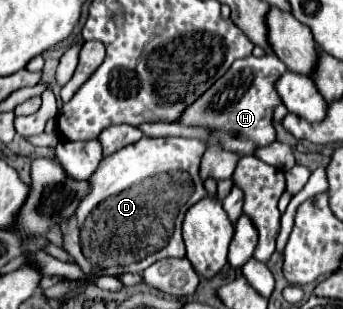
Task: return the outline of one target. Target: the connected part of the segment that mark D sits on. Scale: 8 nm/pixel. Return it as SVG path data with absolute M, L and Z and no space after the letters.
M142 137L138 143L132 143L130 147L124 147L120 151L116 151L114 155L110 157L104 157L102 163L98 165L98 171L94 171L94 175L90 175L88 179L88 193L86 197L82 199L82 203L78 205L76 213L72 215L72 219L62 219L60 223L60 231L62 231L62 237L64 237L64 251L78 263L78 267L82 269L80 265L80 253L84 255L84 259L88 261L90 265L90 275L124 275L124 273L142 273L148 265L152 265L154 261L158 259L166 259L166 257L184 257L184 241L182 241L182 219L186 215L186 211L202 201L204 197L208 197L204 185L202 185L202 179L198 175L198 165L200 165L200 159L204 155L206 147L202 141L198 139L184 139L184 137Z

